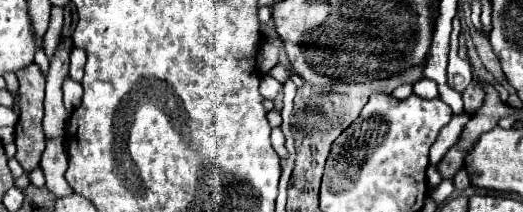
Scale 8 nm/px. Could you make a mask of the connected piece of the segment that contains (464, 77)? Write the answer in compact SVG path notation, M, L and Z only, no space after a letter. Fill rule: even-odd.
M456 18L452 21L452 32L450 35L449 67L447 67L447 83L451 89L463 93L471 85L471 67L469 61L459 59L459 33L461 31L460 20Z

